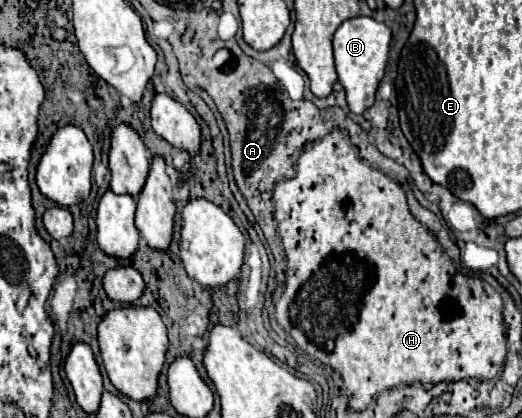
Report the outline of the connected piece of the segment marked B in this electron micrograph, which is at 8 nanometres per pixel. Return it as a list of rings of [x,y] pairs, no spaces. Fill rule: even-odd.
[[[358,16],[342,22],[342,26],[334,34],[334,60],[340,84],[344,84],[348,106],[354,114],[364,114],[376,98],[376,88],[384,78],[384,70],[388,64],[390,50],[390,28],[374,18]]]

